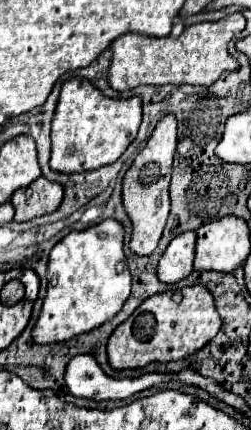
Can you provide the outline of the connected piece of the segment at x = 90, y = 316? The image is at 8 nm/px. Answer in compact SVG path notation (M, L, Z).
M105 219L89 229L71 231L49 255L49 287L43 309L33 329L35 343L63 343L113 319L131 293L131 273L123 253L125 229L115 219Z

